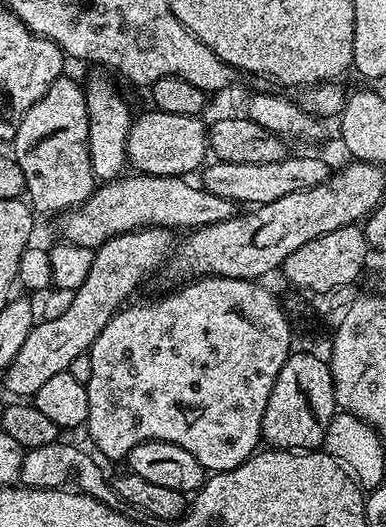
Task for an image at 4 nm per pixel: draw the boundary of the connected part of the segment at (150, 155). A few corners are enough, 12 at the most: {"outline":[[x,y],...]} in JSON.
{"outline":[[147,110],[130,123],[139,174],[190,176],[208,158],[199,116]]}

